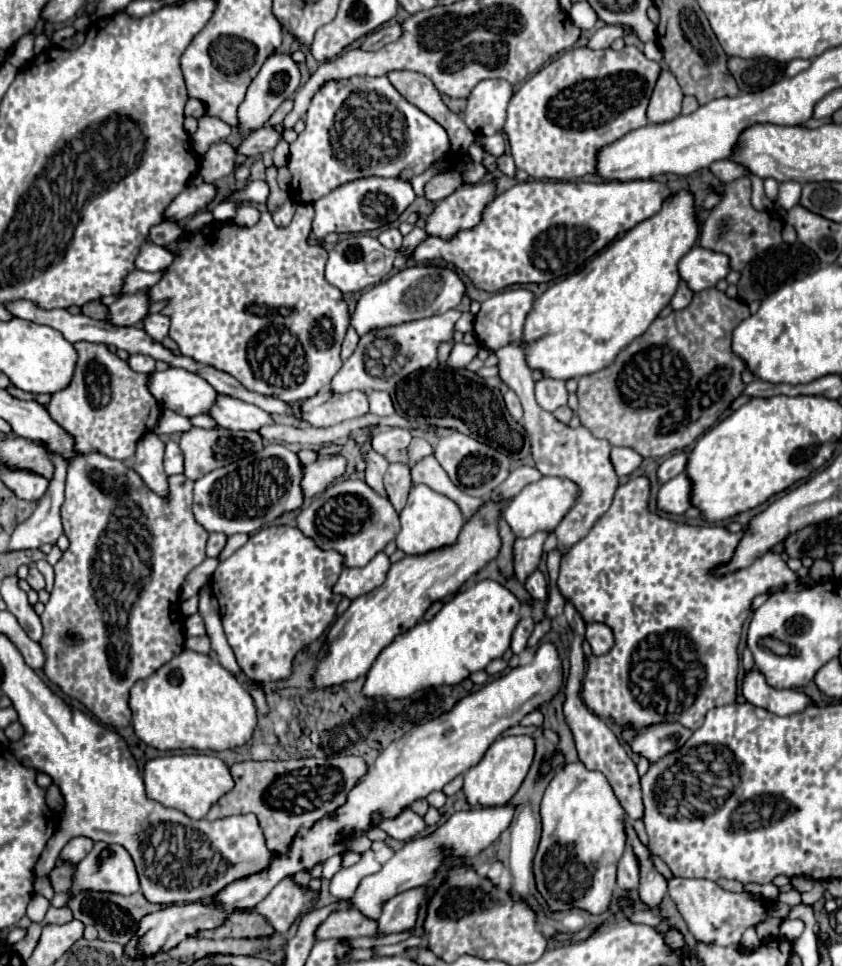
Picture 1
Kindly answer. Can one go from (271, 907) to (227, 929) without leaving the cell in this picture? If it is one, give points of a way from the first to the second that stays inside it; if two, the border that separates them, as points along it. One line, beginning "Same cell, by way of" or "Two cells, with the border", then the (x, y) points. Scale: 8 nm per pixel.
Two cells, with the border (238, 911), (239, 913), (256, 911), (256, 914), (267, 919), (268, 924), (274, 928), (275, 932)

